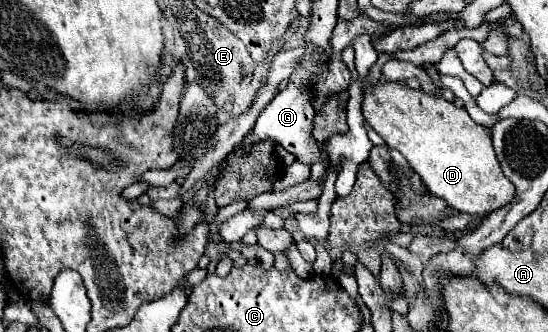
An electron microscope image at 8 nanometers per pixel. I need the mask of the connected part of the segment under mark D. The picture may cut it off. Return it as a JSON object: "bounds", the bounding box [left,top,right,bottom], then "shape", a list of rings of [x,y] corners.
{"bounds":[361,79,515,215],"shape":[[[379,79],[365,87],[361,109],[367,123],[409,161],[425,187],[449,207],[459,213],[487,215],[513,201],[515,185],[499,167],[489,131],[477,125],[461,105],[411,89],[403,81]]]}

